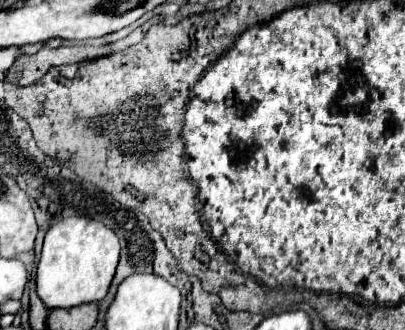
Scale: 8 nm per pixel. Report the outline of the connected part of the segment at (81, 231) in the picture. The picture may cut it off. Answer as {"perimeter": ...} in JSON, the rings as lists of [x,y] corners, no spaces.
{"perimeter":[[[85,217],[61,219],[45,235],[41,261],[37,267],[37,295],[49,309],[65,309],[101,301],[115,277],[119,255],[119,237],[105,223]]]}

